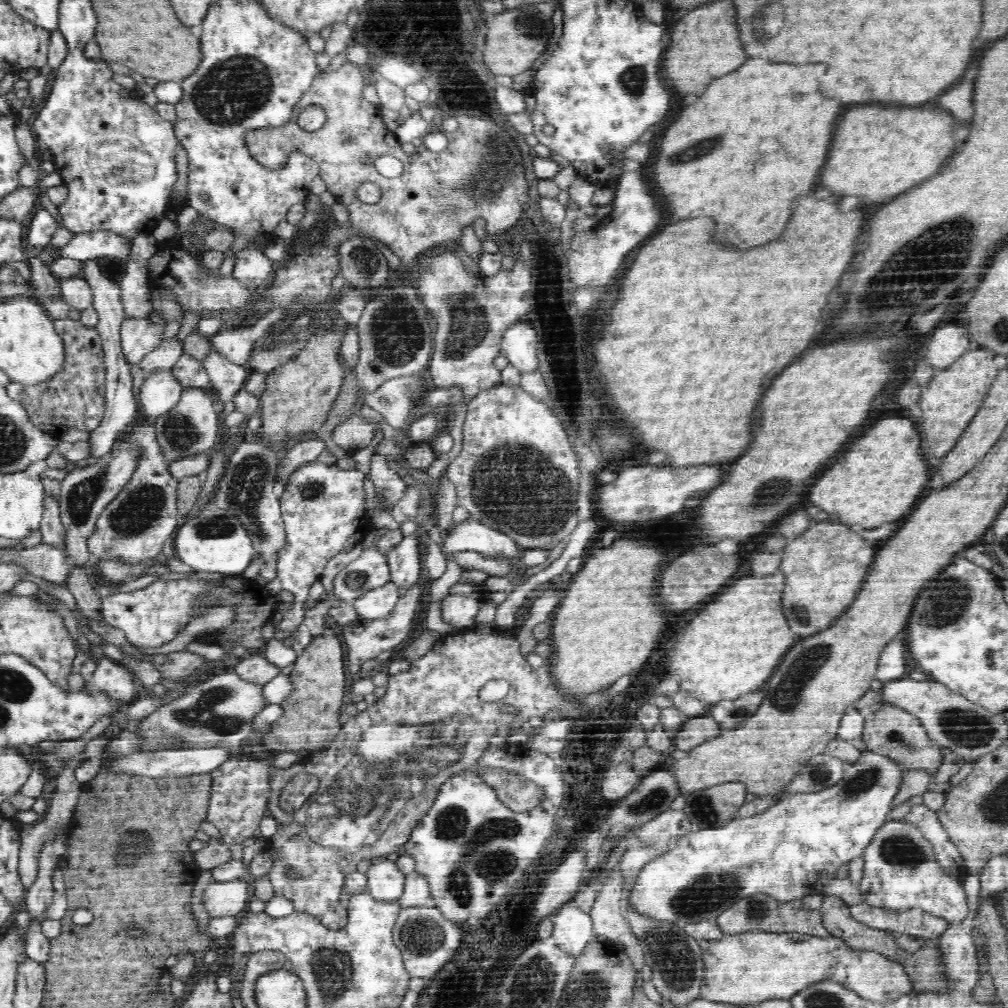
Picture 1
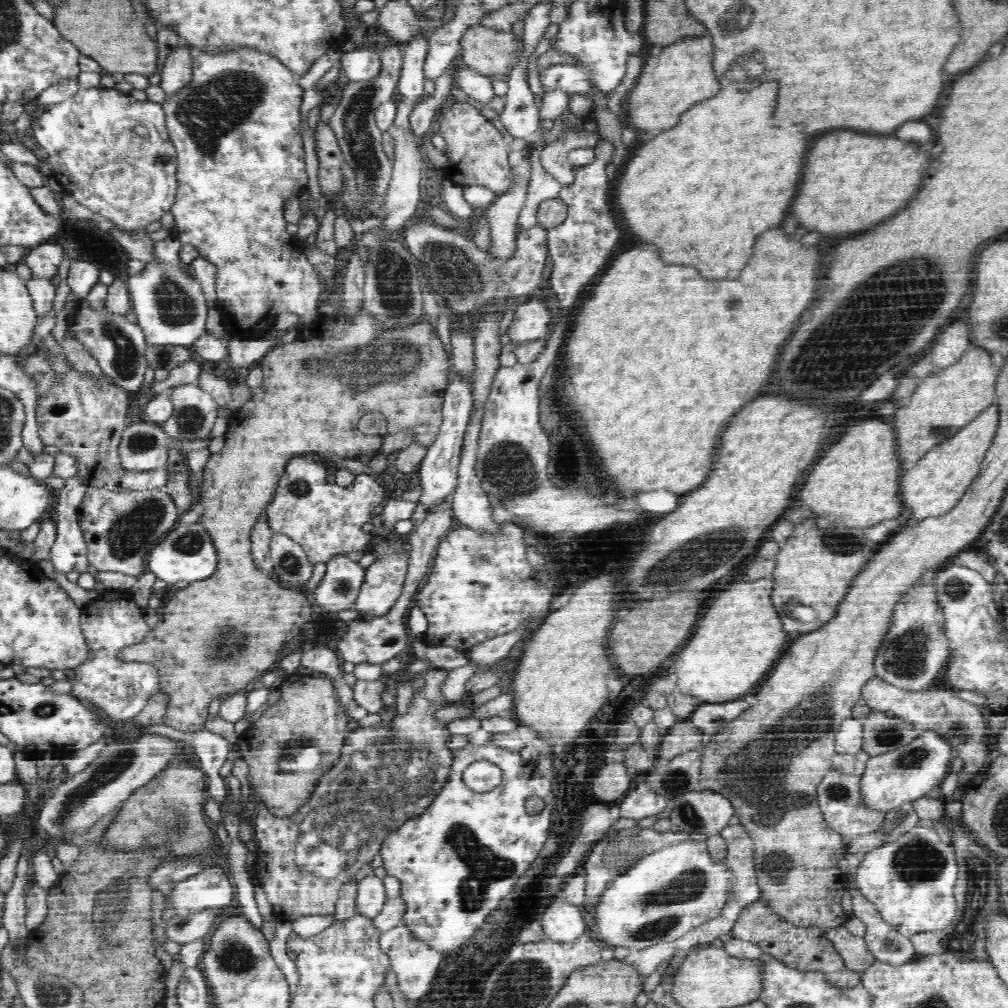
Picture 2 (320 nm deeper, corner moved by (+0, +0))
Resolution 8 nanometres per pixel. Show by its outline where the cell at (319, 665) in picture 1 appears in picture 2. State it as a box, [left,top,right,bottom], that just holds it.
[235,676,352,818]

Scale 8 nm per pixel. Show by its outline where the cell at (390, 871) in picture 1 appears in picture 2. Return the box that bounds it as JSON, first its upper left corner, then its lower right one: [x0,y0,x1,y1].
[356,875,387,918]

